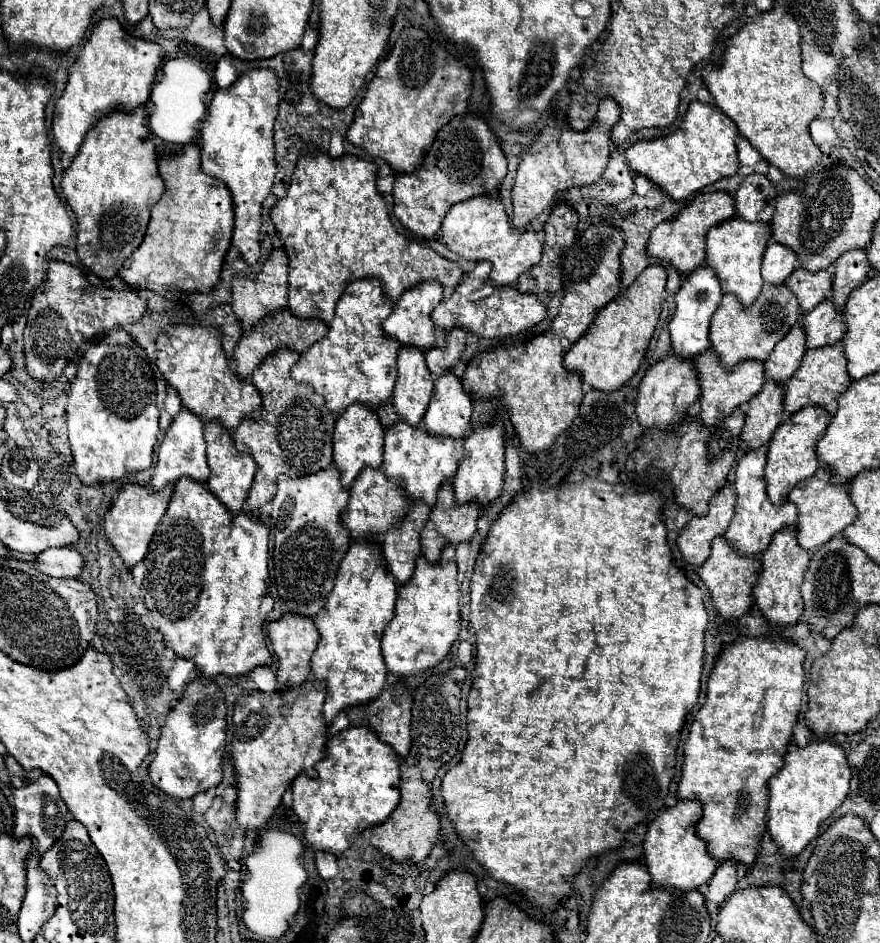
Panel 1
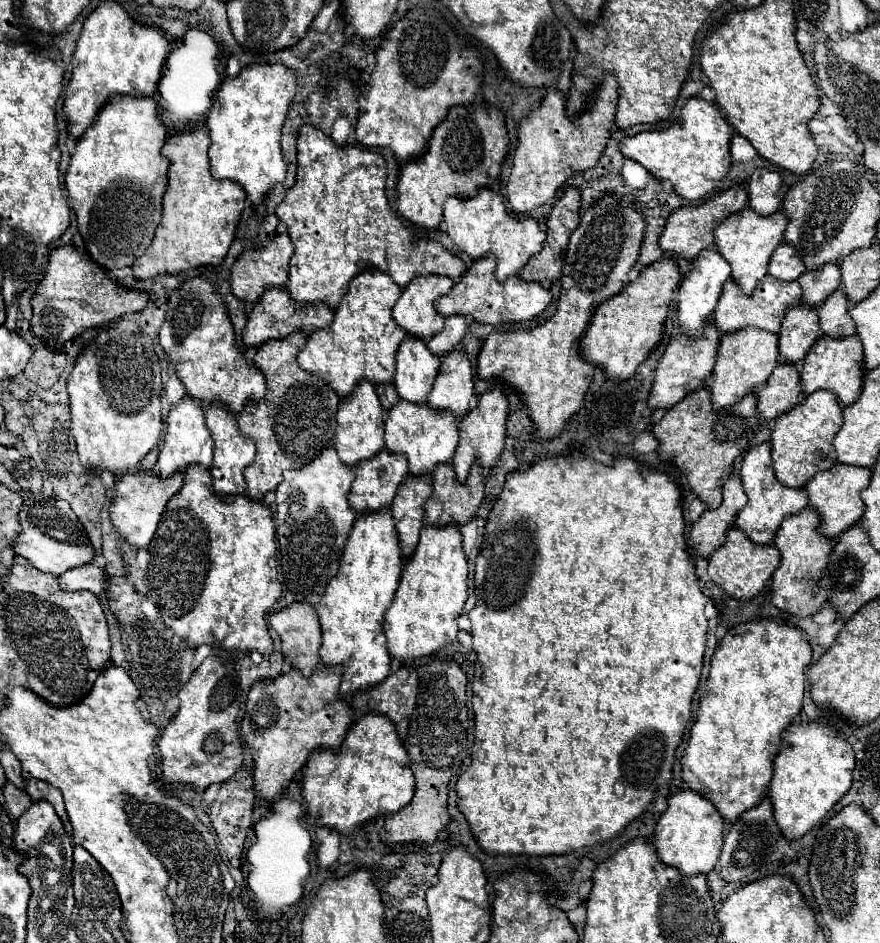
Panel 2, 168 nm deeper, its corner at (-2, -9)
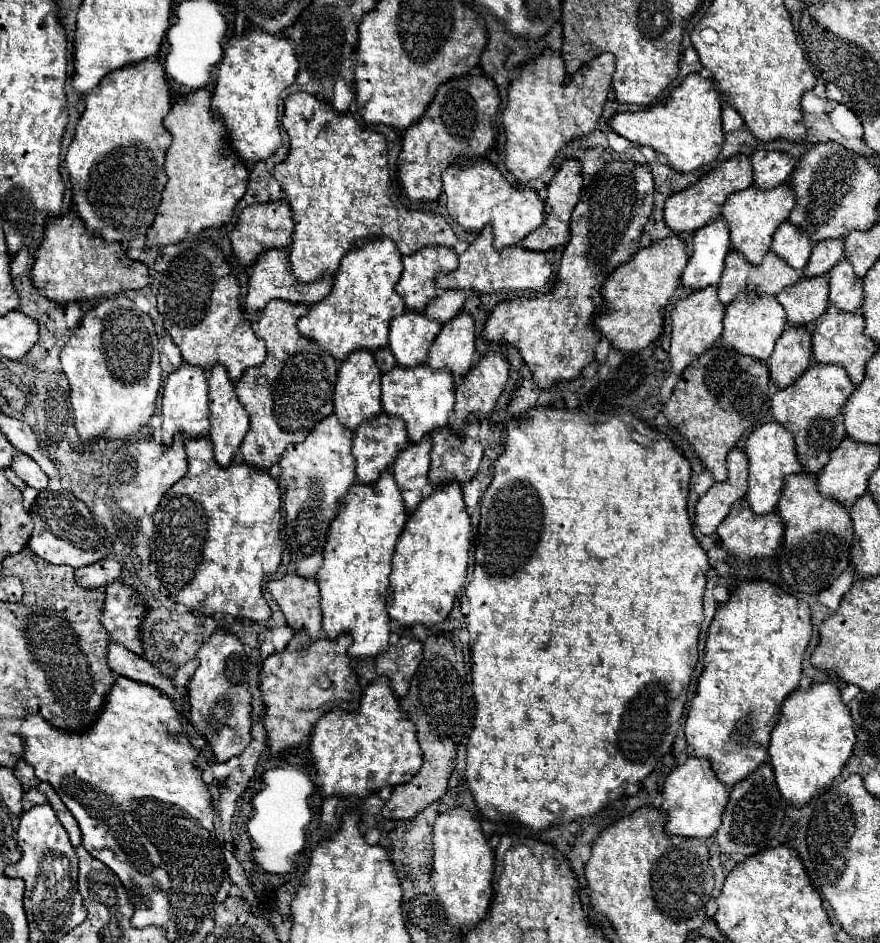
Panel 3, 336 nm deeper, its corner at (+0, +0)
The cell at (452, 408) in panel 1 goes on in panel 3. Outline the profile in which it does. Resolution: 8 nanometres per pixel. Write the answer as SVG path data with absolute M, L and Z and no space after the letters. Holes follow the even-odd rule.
M460 311L456 319L442 325L436 343L428 353L428 365L432 369L450 369L454 375L466 375L474 357L474 317Z

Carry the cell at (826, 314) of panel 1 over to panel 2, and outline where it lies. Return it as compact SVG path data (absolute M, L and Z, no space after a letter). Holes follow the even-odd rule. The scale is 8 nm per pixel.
M836 290L820 308L818 308L818 318L820 318L820 330L824 336L832 338L848 338L854 336L854 320L848 314L848 298L844 292Z

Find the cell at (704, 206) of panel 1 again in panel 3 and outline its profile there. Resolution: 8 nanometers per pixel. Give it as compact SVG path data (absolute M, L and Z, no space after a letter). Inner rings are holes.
M734 155L726 161L722 161L718 167L714 167L710 173L706 173L702 179L698 179L694 185L690 185L688 189L682 189L680 193L668 197L666 207L664 207L664 219L666 225L674 231L674 233L686 233L686 231L698 231L700 227L712 223L712 219L716 219L716 215L720 215L722 205L726 201L726 197L734 191L746 189L754 183L752 179L752 165L750 165L750 157L746 155Z

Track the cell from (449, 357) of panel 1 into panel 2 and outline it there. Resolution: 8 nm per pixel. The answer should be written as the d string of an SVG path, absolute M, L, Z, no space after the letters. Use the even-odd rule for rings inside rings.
M450 316L450 318L446 318L444 330L428 342L428 350L432 354L436 354L438 358L444 358L456 346L460 346L464 334L466 334L466 318L464 316Z

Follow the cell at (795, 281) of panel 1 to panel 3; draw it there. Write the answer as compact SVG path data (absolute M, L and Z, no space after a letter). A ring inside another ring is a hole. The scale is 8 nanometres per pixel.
M828 239L824 243L816 243L810 255L810 261L804 269L806 277L826 275L838 261L844 259L844 241L842 239Z

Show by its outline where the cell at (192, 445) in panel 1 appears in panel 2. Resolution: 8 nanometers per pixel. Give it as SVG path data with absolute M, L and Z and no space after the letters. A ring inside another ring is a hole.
M186 396L176 408L170 410L166 420L166 436L164 444L156 462L156 474L160 478L170 478L172 474L186 472L190 464L200 464L206 468L206 422L204 422L204 410L202 404L190 396Z

